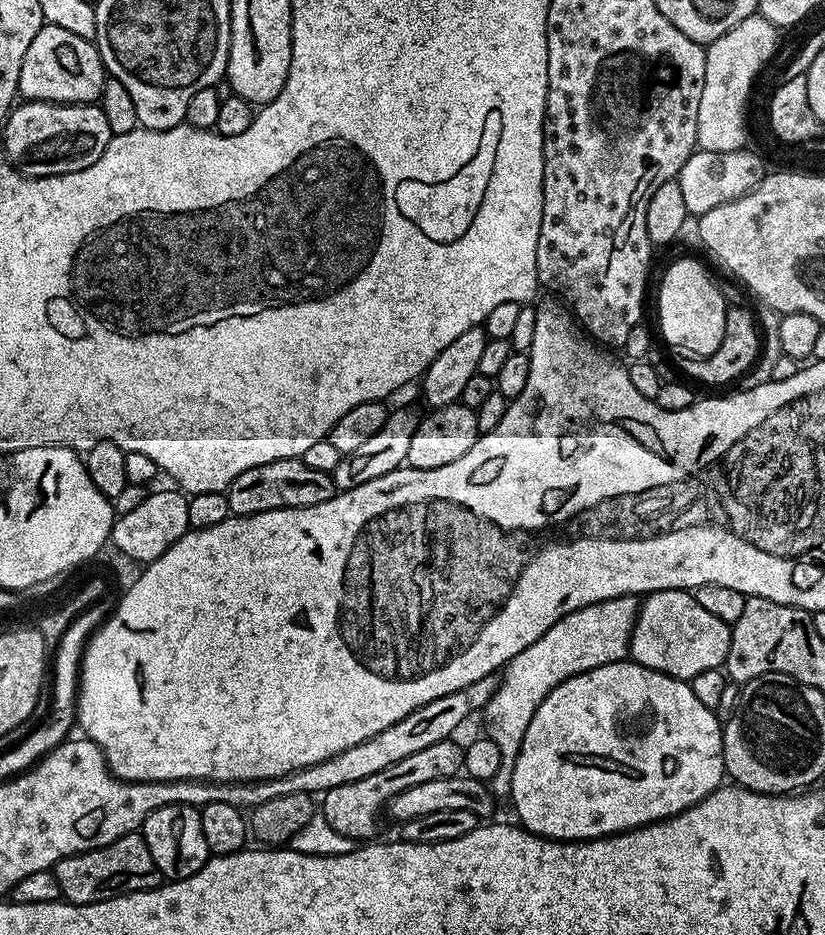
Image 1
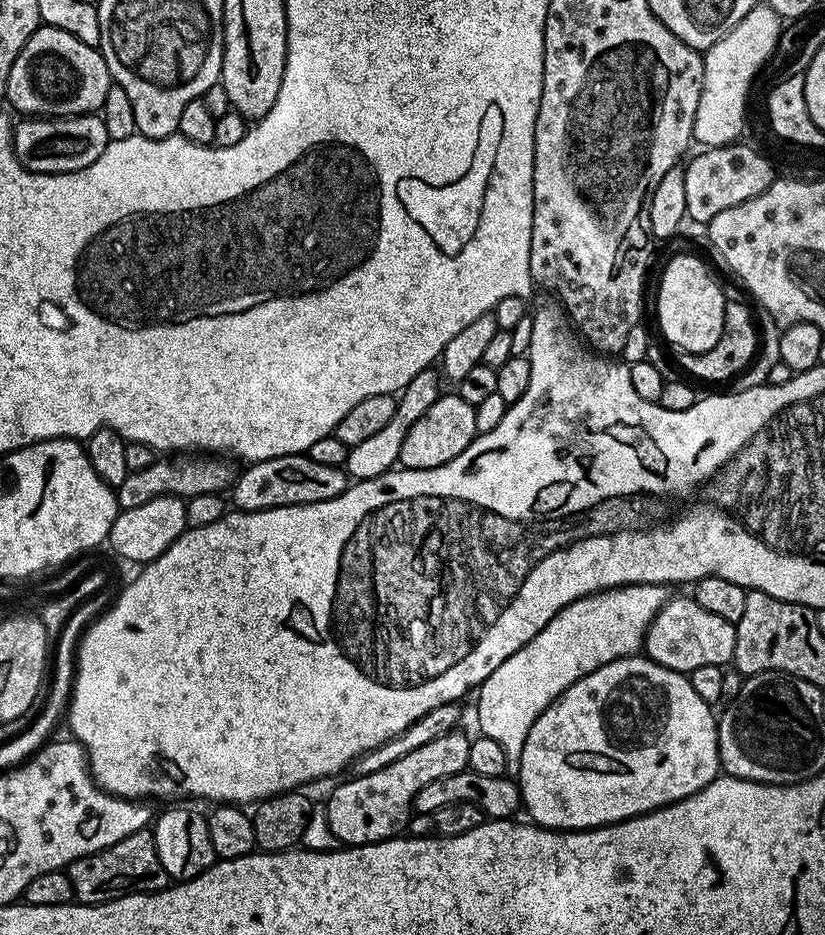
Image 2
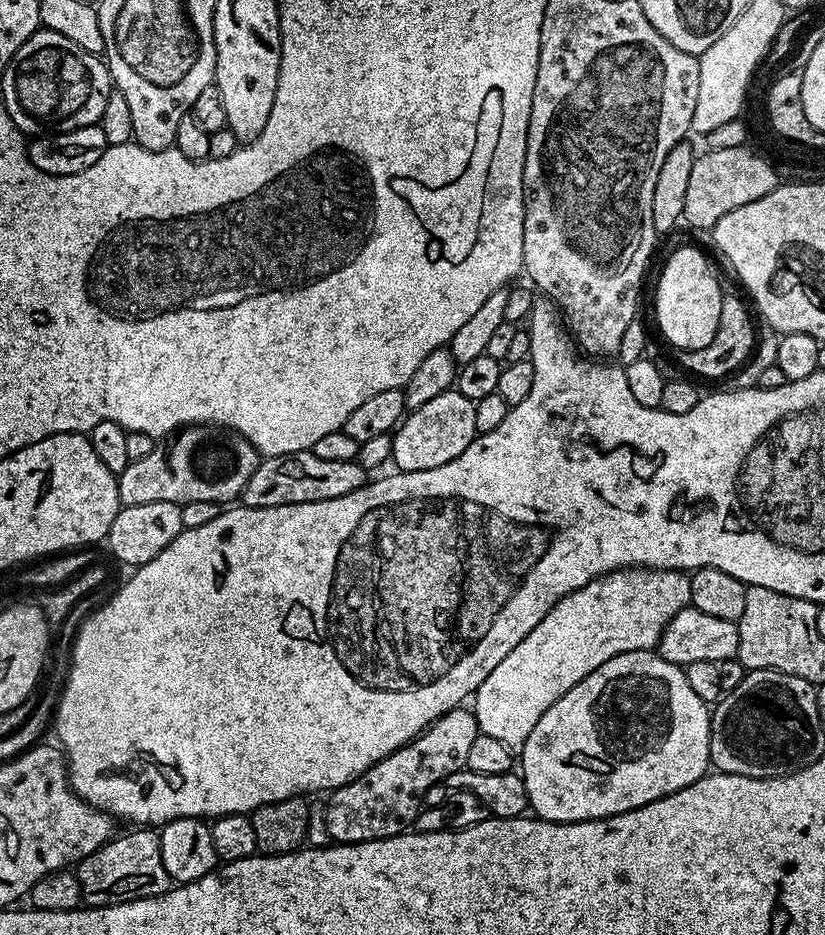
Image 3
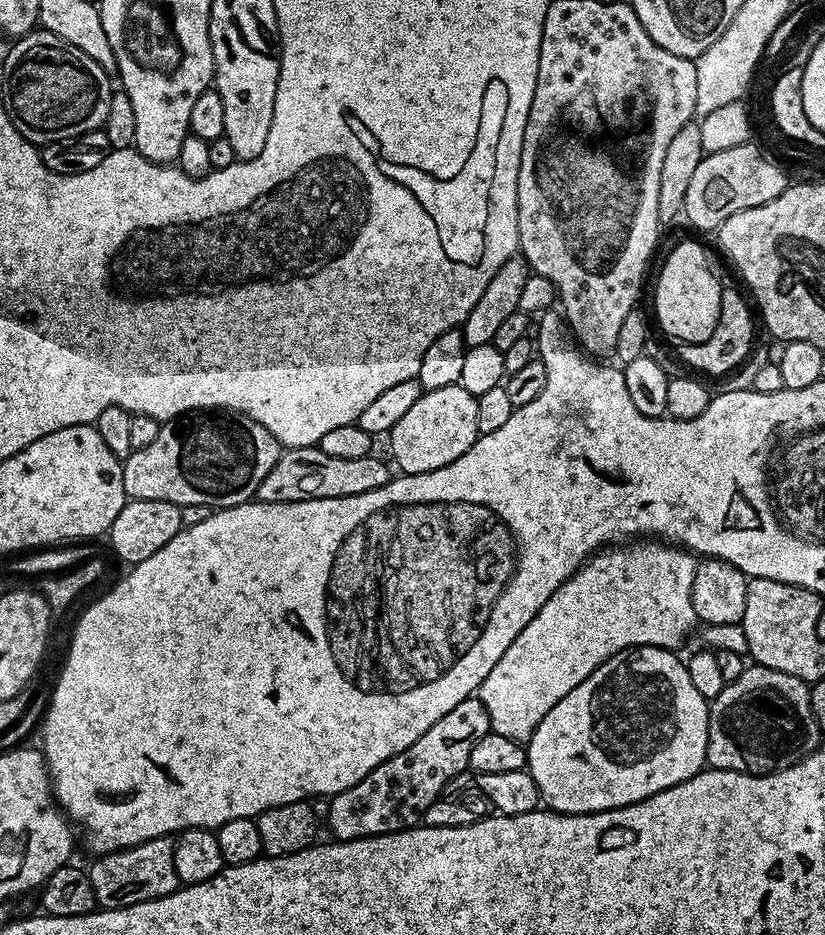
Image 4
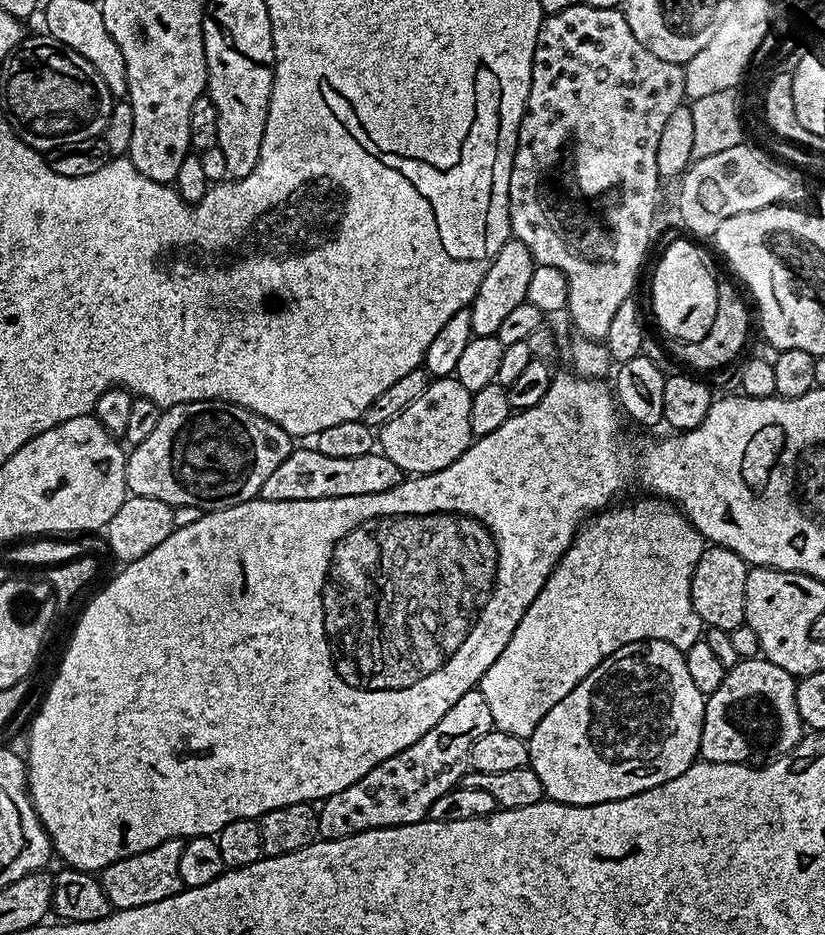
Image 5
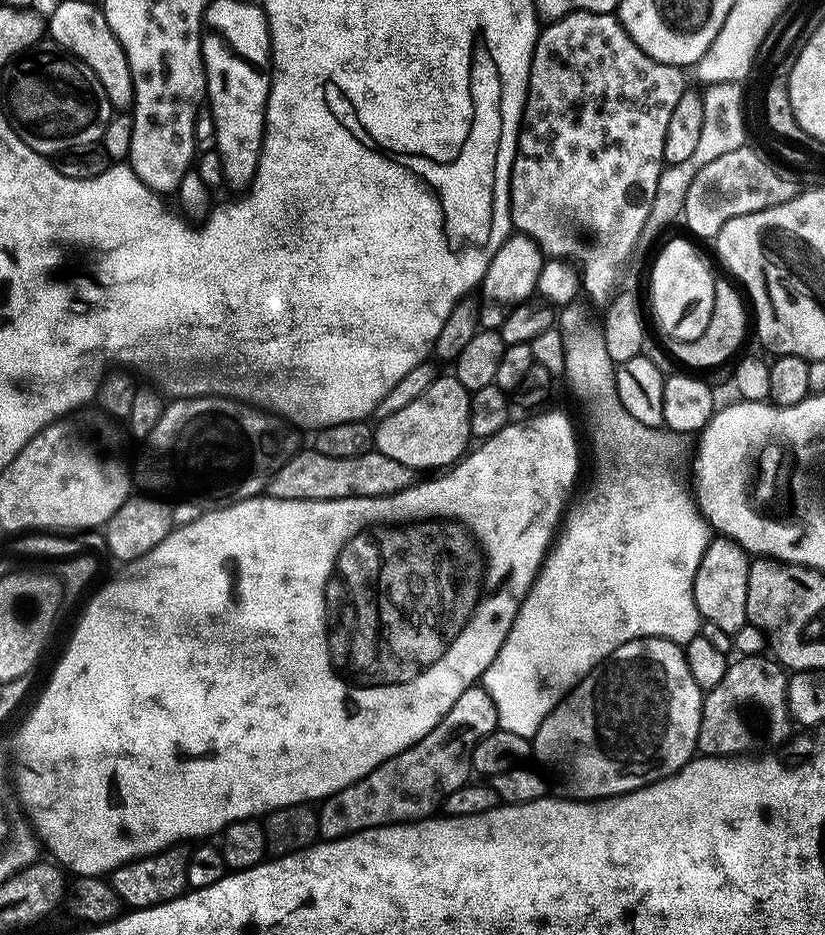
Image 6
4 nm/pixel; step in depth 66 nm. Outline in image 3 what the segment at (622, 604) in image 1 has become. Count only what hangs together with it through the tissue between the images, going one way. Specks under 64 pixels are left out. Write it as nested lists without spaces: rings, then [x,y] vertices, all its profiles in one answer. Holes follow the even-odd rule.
[[[619,568],[616,572],[608,572],[566,594],[551,608],[546,618],[542,618],[542,622],[538,622],[538,626],[534,626],[534,630],[530,630],[530,634],[526,634],[526,638],[522,638],[522,642],[518,642],[518,646],[514,646],[514,650],[510,650],[510,654],[506,654],[506,658],[502,658],[502,662],[498,662],[498,666],[494,666],[494,670],[490,670],[487,678],[476,687],[474,711],[481,733],[498,738],[498,742],[510,749],[519,749],[526,738],[530,738],[530,730],[538,726],[538,718],[542,718],[542,714],[550,710],[550,706],[554,706],[562,694],[598,670],[602,662],[623,652],[655,649],[659,645],[660,635],[668,629],[672,619],[683,608],[689,607],[691,585],[691,579],[680,570]]]

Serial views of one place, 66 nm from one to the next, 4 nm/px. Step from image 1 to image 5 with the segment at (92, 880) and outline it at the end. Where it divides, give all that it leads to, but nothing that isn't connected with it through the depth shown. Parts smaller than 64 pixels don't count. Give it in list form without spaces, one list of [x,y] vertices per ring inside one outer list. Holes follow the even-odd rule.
[[[167,840],[142,854],[134,854],[106,866],[99,873],[98,879],[113,909],[141,908],[154,902],[162,902],[162,898],[176,896],[184,888],[182,874],[178,866],[182,863],[182,850],[185,841]]]

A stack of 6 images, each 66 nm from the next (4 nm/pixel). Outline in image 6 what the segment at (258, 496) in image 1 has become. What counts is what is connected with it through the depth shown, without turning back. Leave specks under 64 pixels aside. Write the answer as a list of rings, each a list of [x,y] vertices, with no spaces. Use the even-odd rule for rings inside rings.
[[[297,450],[272,476],[267,495],[279,500],[341,500],[351,496],[393,496],[414,483],[413,469],[386,458],[386,454],[370,451],[354,458],[326,458],[326,454]]]

